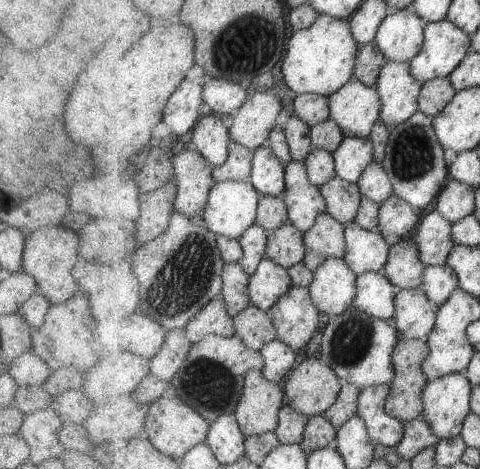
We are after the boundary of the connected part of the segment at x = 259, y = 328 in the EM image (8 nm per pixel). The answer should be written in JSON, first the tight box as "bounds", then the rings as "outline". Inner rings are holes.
{"bounds":[234,304,277,352],"outline":[[[253,304],[234,317],[234,322],[237,335],[255,352],[277,339],[272,317]]]}

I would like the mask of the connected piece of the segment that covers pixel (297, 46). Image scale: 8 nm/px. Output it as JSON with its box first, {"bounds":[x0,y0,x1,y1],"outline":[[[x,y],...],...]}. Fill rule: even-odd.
{"bounds":[281,2,360,97],"outline":[[[309,2],[290,10],[288,22],[294,32],[286,44],[281,71],[284,82],[297,96],[315,93],[330,97],[356,78],[360,45],[353,36],[349,19],[321,15]]]}

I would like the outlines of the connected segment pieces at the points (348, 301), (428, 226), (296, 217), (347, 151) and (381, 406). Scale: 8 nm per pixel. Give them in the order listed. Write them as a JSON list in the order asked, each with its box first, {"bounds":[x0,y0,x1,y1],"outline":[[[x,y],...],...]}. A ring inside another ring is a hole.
[{"bounds":[310,259,358,319],"outline":[[[329,259],[315,272],[310,292],[321,313],[332,319],[354,306],[358,275],[344,259]]]},{"bounds":[412,209,455,265],"outline":[[[435,209],[421,219],[412,238],[421,246],[421,256],[424,257],[425,264],[441,265],[449,260],[451,250],[455,246],[451,234],[453,234],[453,223],[449,222],[439,210]]]},{"bounds":[283,160,328,233],"outline":[[[292,160],[286,166],[288,187],[283,196],[289,208],[289,222],[306,233],[321,215],[328,212],[328,201],[321,189],[309,180],[304,162]]]},{"bounds":[333,137,376,184],"outline":[[[345,137],[341,142],[341,146],[333,153],[336,158],[336,174],[337,177],[358,184],[363,176],[363,172],[367,170],[369,164],[376,160],[376,146],[370,138],[361,137]]]},{"bounds":[358,384,405,447],"outline":[[[381,384],[362,389],[358,415],[365,420],[373,444],[397,447],[404,439],[405,422],[394,417],[386,408],[392,395],[392,384]]]}]

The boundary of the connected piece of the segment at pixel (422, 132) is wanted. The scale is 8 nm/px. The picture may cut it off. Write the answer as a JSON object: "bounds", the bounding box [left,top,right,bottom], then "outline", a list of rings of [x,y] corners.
{"bounds":[384,111,449,210],"outline":[[[417,111],[411,119],[399,124],[390,131],[388,154],[384,160],[385,170],[393,182],[393,190],[415,210],[427,210],[435,204],[444,190],[449,166],[445,164],[445,148],[437,138],[433,128],[433,116]]]}

